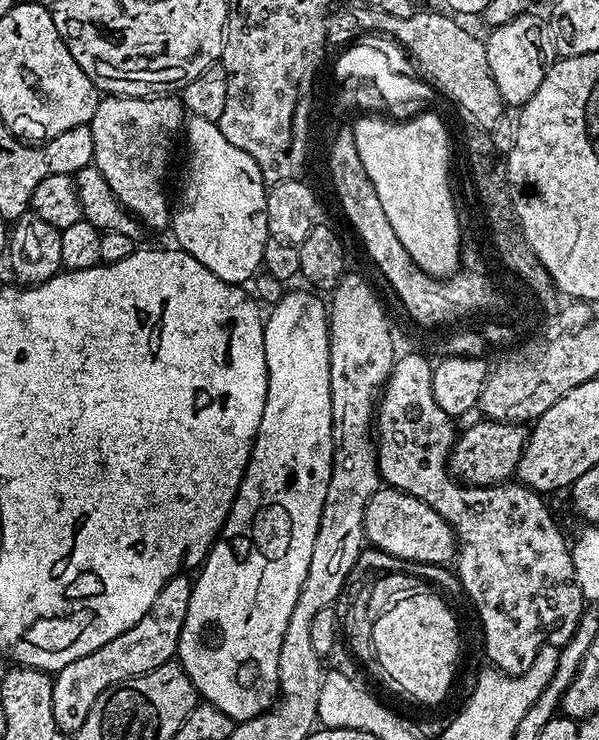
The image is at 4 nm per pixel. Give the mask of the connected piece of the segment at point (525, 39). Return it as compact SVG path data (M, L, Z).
M532 15L516 16L510 22L491 29L487 33L489 36L486 36L490 74L494 74L500 96L508 106L523 106L532 97L534 90L538 90L546 71L548 52L550 56L553 51L547 23L541 17L539 20Z

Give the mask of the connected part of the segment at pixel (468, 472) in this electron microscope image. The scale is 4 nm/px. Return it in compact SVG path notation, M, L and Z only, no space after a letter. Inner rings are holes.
M482 419L476 426L457 435L452 453L448 455L448 470L459 483L473 488L489 488L491 484L505 483L515 473L529 435L525 425Z

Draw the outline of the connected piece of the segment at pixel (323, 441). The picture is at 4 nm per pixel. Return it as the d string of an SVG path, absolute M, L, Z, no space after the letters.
M285 291L284 296L277 304L271 305L264 322L264 349L266 350L266 370L268 371L268 389L266 390L266 406L262 410L262 422L258 422L256 440L252 444L252 453L248 465L244 467L244 477L240 489L232 503L232 509L220 527L220 534L212 544L203 564L198 569L190 594L190 606L186 610L184 625L180 628L180 640L176 643L176 653L179 667L184 669L188 681L207 703L213 704L222 714L237 722L253 720L263 712L273 707L273 693L277 691L276 663L278 650L282 644L282 634L290 614L294 610L294 602L306 580L306 570L310 564L310 554L314 552L314 538L318 534L318 522L322 514L322 506L326 498L326 486L330 482L332 473L332 395L330 394L330 338L328 337L328 308L319 300L317 293Z

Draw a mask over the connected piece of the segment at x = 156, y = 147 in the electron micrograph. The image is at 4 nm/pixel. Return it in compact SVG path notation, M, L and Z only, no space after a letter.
M105 95L94 110L91 130L94 134L92 163L102 170L110 190L145 229L169 227L173 209L168 208L164 179L172 160L172 139L181 135L186 124L186 109L179 95L114 96Z

